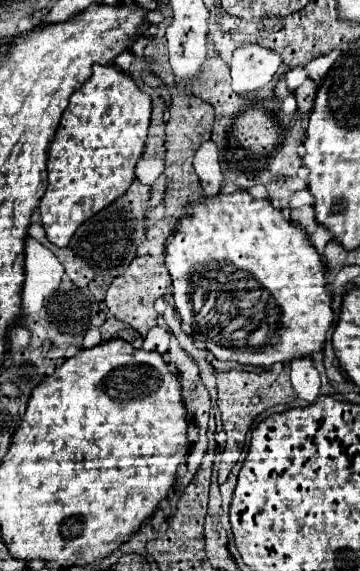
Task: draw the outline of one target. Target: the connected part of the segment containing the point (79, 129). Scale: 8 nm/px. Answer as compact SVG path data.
M99 64L93 66L93 76L71 96L69 106L61 116L61 124L47 152L49 186L45 196L41 198L39 212L47 240L51 244L59 248L67 246L75 230L85 220L89 220L91 216L113 204L117 196L123 196L123 192L127 192L127 188L135 178L133 176L135 164L145 148L149 116L151 116L151 98L137 88L131 76L117 70L115 66L99 66Z

